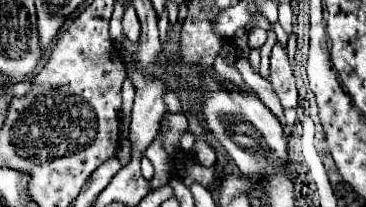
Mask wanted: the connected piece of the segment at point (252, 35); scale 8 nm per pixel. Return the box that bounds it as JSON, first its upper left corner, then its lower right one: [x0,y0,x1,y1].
[248,29,266,49]

